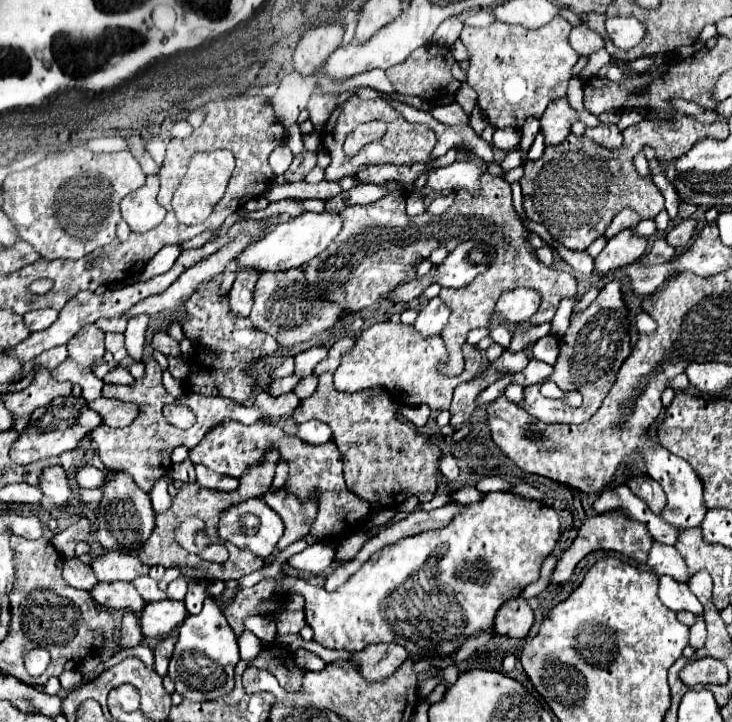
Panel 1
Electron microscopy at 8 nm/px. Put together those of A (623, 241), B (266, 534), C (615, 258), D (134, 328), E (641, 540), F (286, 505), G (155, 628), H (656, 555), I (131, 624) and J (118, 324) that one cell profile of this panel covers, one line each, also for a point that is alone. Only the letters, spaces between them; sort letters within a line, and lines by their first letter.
A C
B
D
E
F
G
H
I
J

